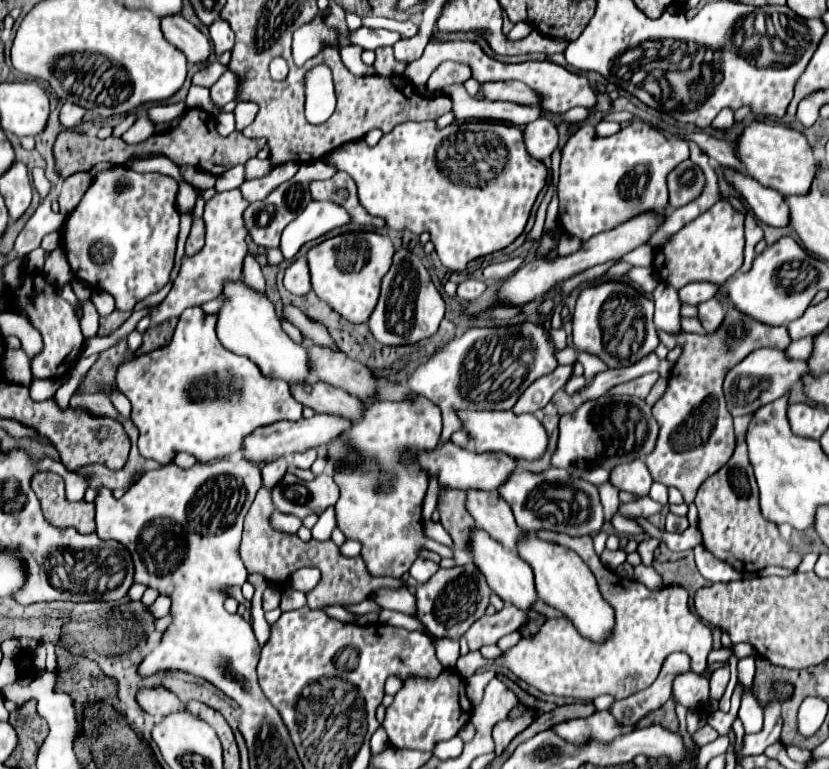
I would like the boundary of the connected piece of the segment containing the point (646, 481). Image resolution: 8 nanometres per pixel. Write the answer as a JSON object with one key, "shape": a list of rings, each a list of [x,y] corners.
{"shape":[[[636,458],[636,462],[626,462],[626,464],[616,466],[616,470],[612,470],[610,484],[620,488],[620,490],[634,492],[642,498],[642,496],[648,494],[652,478],[650,478],[650,472],[648,472],[646,464]]]}

